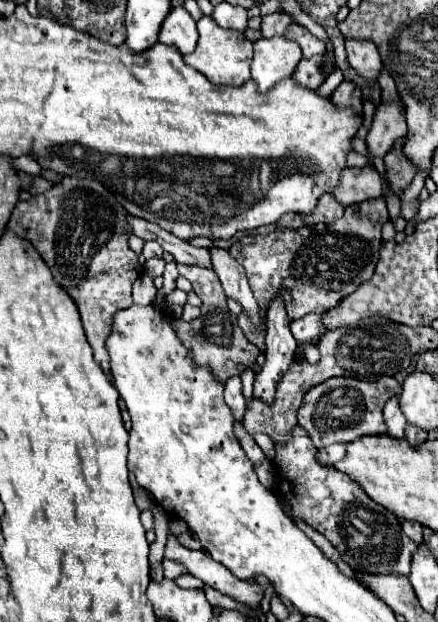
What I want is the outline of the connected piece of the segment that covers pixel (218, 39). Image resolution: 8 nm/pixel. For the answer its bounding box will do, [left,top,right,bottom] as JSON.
[182,16,252,86]

